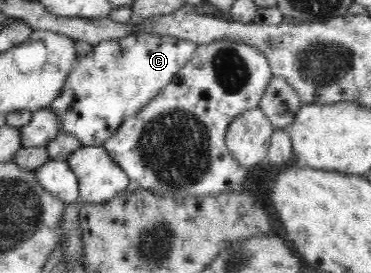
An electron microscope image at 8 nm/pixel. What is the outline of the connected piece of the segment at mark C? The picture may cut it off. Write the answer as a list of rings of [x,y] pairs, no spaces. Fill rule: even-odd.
[[[151,33],[133,34],[94,45],[86,56],[79,56],[63,85],[62,93],[48,106],[62,119],[61,132],[77,137],[85,146],[102,146],[111,135],[131,116],[135,116],[173,77],[189,62],[198,44],[171,35]]]

